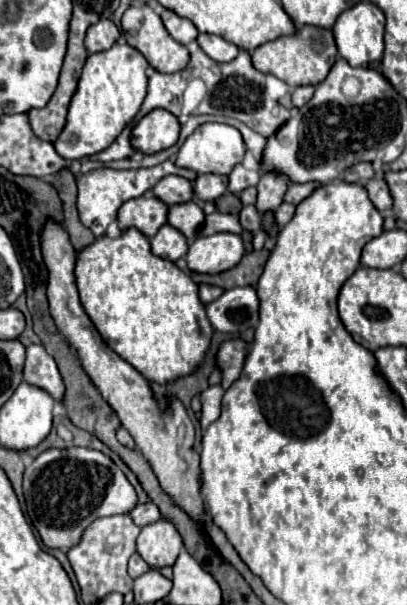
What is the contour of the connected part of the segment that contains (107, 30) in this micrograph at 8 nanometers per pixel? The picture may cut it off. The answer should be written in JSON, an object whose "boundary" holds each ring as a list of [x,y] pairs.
{"boundary":[[[102,18],[98,20],[98,24],[92,24],[86,32],[86,50],[90,54],[94,52],[102,52],[102,50],[108,50],[120,36],[120,30],[116,28],[116,24],[108,18]]]}

